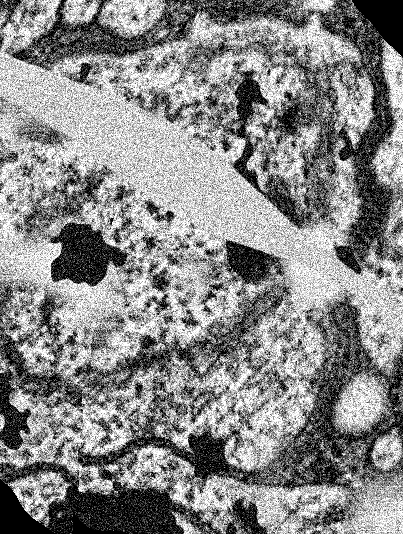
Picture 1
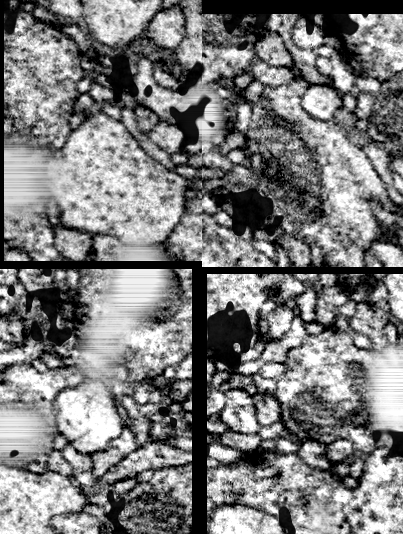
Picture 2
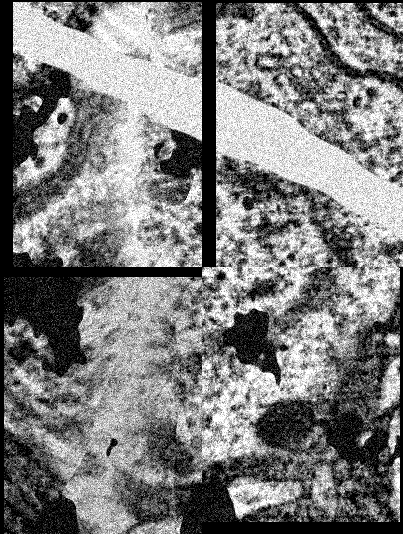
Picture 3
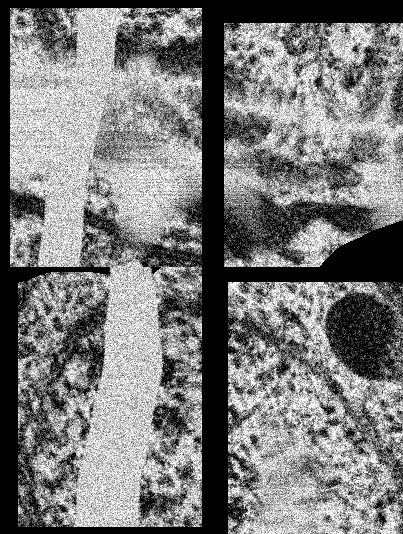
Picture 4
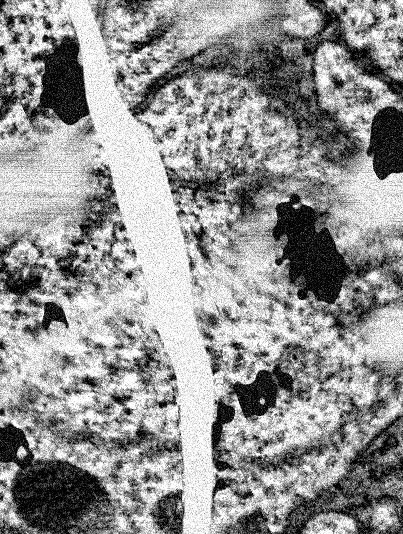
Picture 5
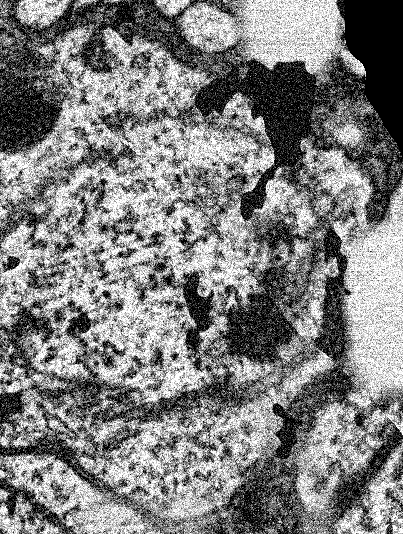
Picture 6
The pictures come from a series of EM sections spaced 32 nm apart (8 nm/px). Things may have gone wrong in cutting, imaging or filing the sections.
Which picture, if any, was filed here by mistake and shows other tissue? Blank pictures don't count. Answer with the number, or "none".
2

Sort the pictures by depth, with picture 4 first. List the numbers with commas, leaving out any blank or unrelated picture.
4, 5, 6, 1, 3

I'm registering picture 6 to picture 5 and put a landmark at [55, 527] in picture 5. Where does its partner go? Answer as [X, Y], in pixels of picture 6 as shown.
[11, 86]

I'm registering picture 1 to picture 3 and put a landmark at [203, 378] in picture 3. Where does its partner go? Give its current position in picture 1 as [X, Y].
[40, 186]

